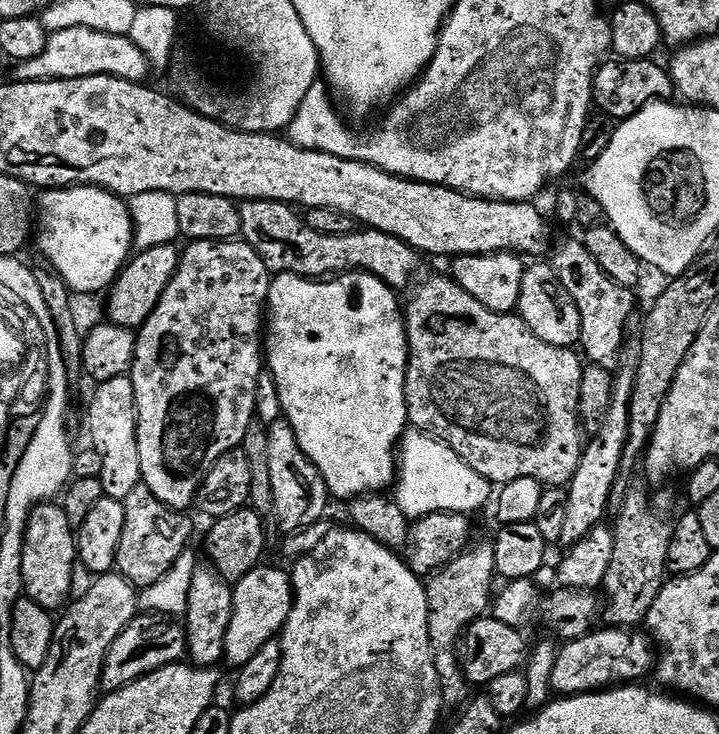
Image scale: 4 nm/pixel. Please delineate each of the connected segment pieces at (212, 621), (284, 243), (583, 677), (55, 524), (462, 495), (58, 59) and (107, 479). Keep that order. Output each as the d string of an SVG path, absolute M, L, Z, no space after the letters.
M197 563L191 579L189 602L182 615L188 635L187 659L197 668L215 668L224 660L226 630L230 630L230 614L234 614L233 585L211 563Z
M273 200L243 201L240 217L240 236L258 253L272 274L289 272L309 278L332 278L337 274L368 272L389 288L401 290L413 283L412 275L419 270L422 261L421 253L415 248L382 230L361 227L350 234L318 234L318 230L310 230L307 219L295 207Z
M603 627L595 629L596 640L569 640L559 645L552 675L552 690L557 697L584 696L587 692L632 686L655 669L658 652L647 631L635 627Z
M59 503L40 504L28 516L22 550L25 595L51 612L59 611L69 601L72 572L78 561L75 533L68 522L63 505Z
M415 430L405 432L398 445L398 479L394 484L394 499L409 518L429 516L435 512L473 514L488 499L489 503L493 496L492 481L482 478L482 474L475 472L454 449L434 436Z
M61 28L53 31L46 50L38 58L21 60L15 65L17 81L77 80L87 76L117 76L123 80L147 81L150 65L146 54L134 44L128 34L119 36L93 28Z
M131 375L119 376L96 384L94 390L96 393L88 404L88 436L104 463L98 471L98 477L104 487L104 495L124 501L130 490L142 483L136 437L138 397L134 394L134 382Z

